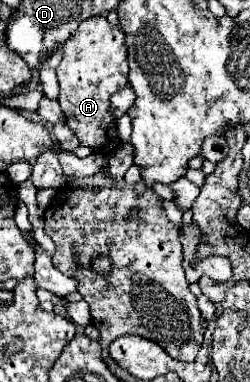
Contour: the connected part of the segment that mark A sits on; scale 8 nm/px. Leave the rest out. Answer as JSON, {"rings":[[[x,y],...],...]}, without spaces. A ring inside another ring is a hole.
{"rings":[[[94,16],[84,20],[62,48],[64,56],[56,68],[56,74],[60,84],[58,102],[66,116],[66,124],[80,140],[80,146],[88,146],[110,156],[122,144],[116,128],[116,118],[110,114],[110,96],[128,84],[124,32],[110,24],[104,16]]]}

